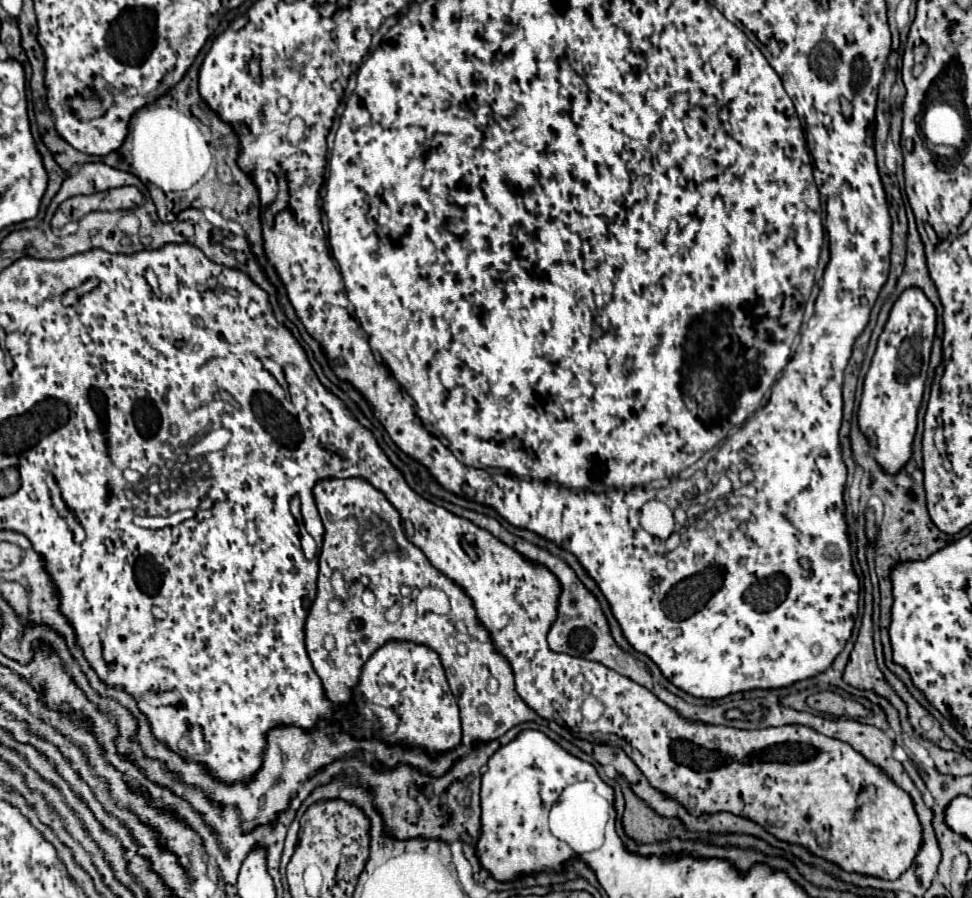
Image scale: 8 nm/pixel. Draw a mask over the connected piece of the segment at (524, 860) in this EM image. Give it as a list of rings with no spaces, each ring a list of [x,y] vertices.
[[[525,729],[521,731],[511,743],[503,745],[491,759],[489,759],[489,769],[483,775],[481,781],[481,839],[477,843],[477,855],[481,865],[499,881],[513,881],[519,875],[527,875],[533,871],[559,871],[563,867],[563,863],[567,859],[574,856],[574,852],[561,839],[557,839],[551,829],[549,829],[549,809],[553,805],[553,801],[557,799],[557,795],[571,783],[575,781],[593,781],[597,785],[597,789],[606,789],[606,799],[613,803],[614,791],[597,773],[597,769],[571,755],[569,751],[565,751],[559,743],[555,743],[553,739],[549,739],[545,733],[537,731],[537,729]]]

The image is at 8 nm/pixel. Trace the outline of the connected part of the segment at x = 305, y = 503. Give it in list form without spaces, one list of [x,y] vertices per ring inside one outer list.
[[[301,497],[301,513],[303,513],[303,521],[305,521],[305,529],[311,533],[311,537],[316,541],[318,545],[322,544],[324,535],[324,526],[321,523],[321,517],[317,513],[317,507],[315,507],[315,501],[313,497]]]

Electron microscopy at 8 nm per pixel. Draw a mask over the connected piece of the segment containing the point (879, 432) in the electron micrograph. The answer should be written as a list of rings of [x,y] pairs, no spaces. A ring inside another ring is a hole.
[[[909,287],[903,291],[891,307],[889,319],[879,335],[877,351],[873,355],[871,367],[865,375],[861,405],[859,405],[859,427],[869,439],[871,455],[887,473],[897,473],[911,457],[913,437],[917,429],[917,411],[921,407],[931,343],[935,337],[935,317],[937,311],[933,303],[919,291],[919,287]]]

